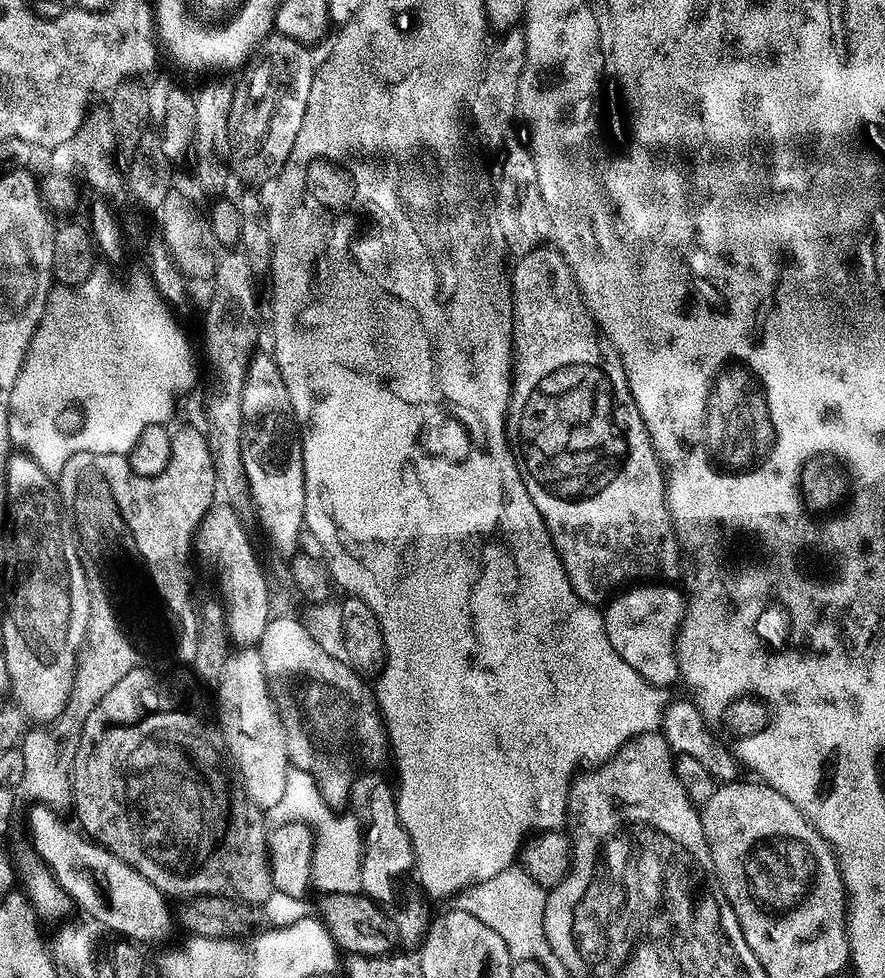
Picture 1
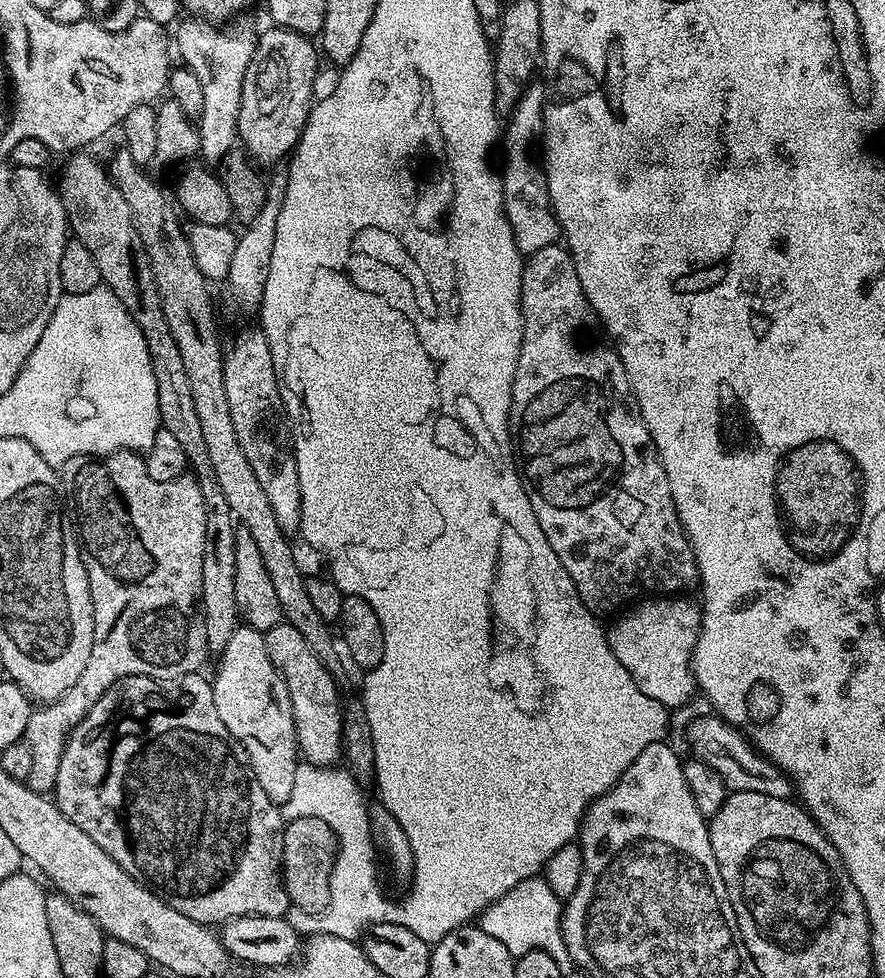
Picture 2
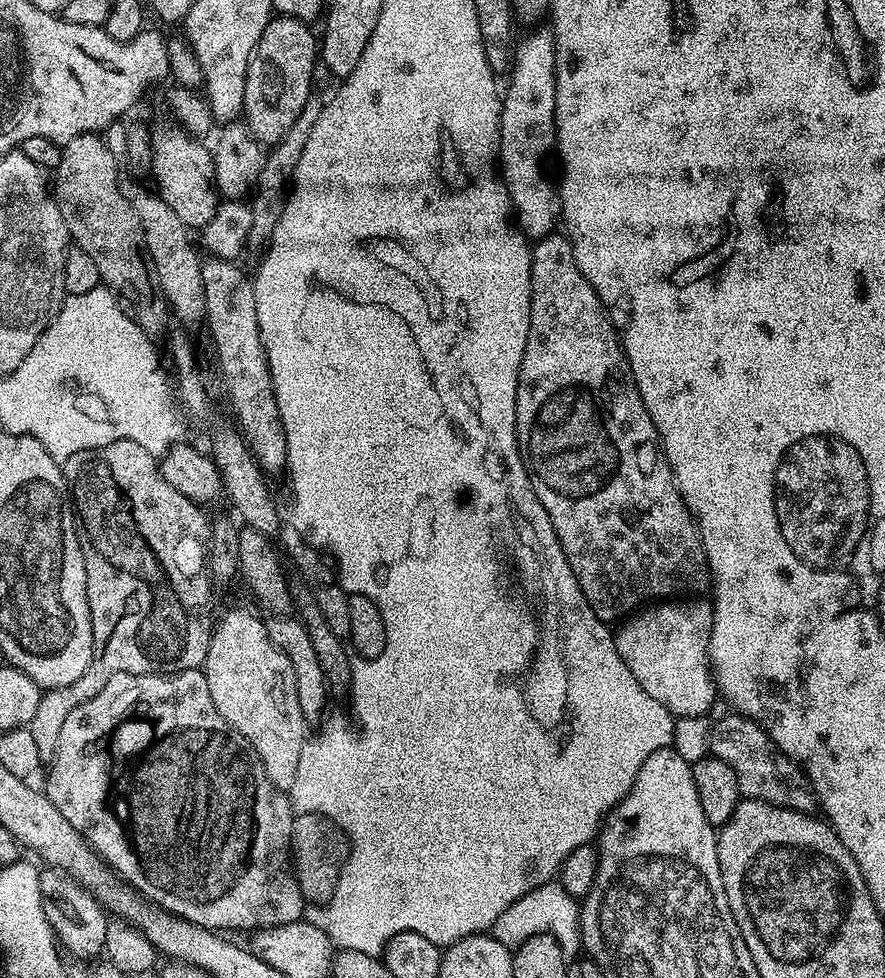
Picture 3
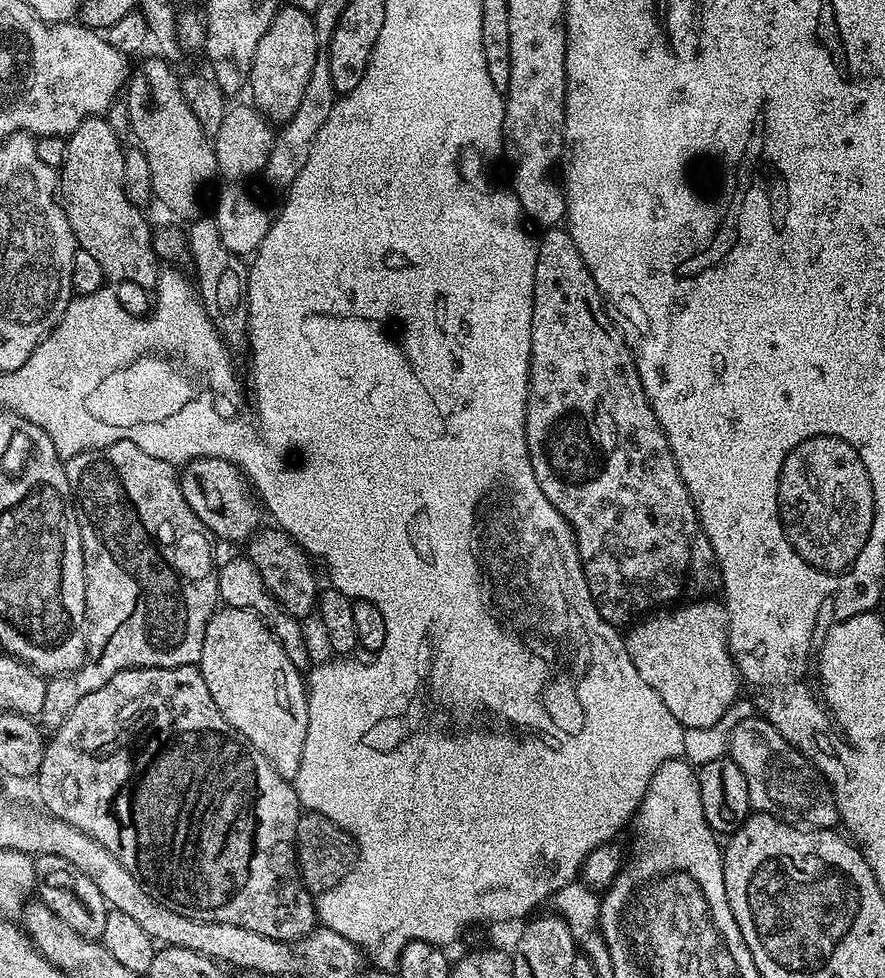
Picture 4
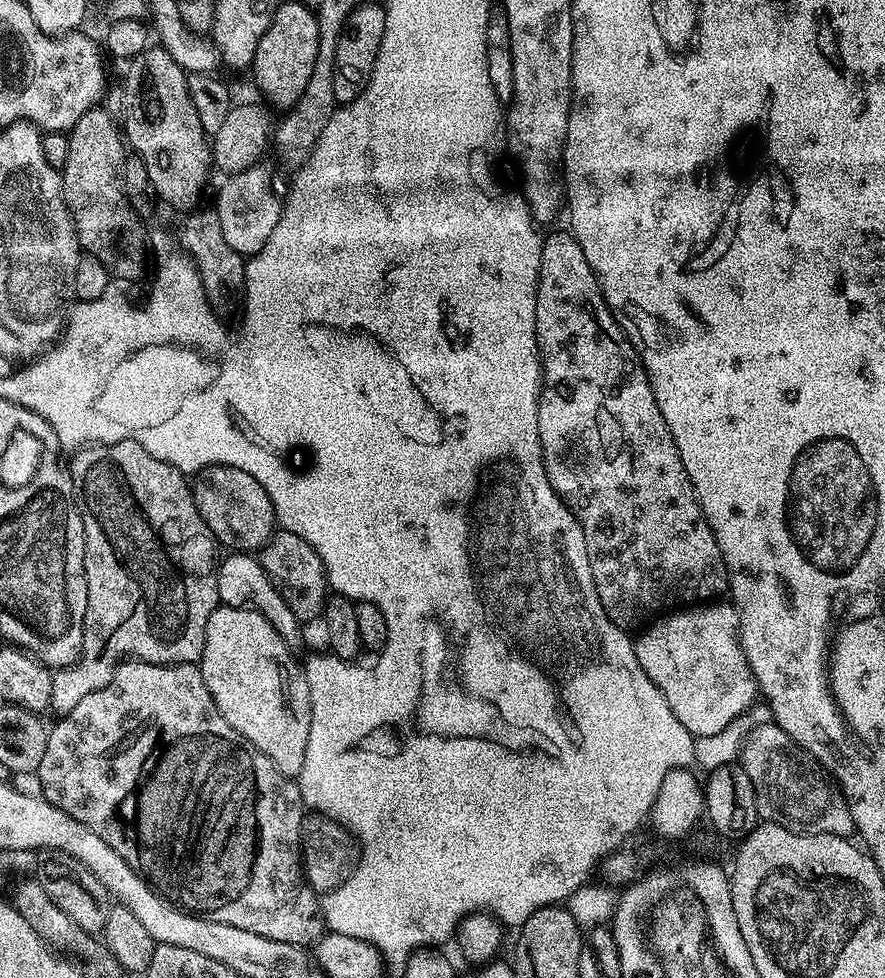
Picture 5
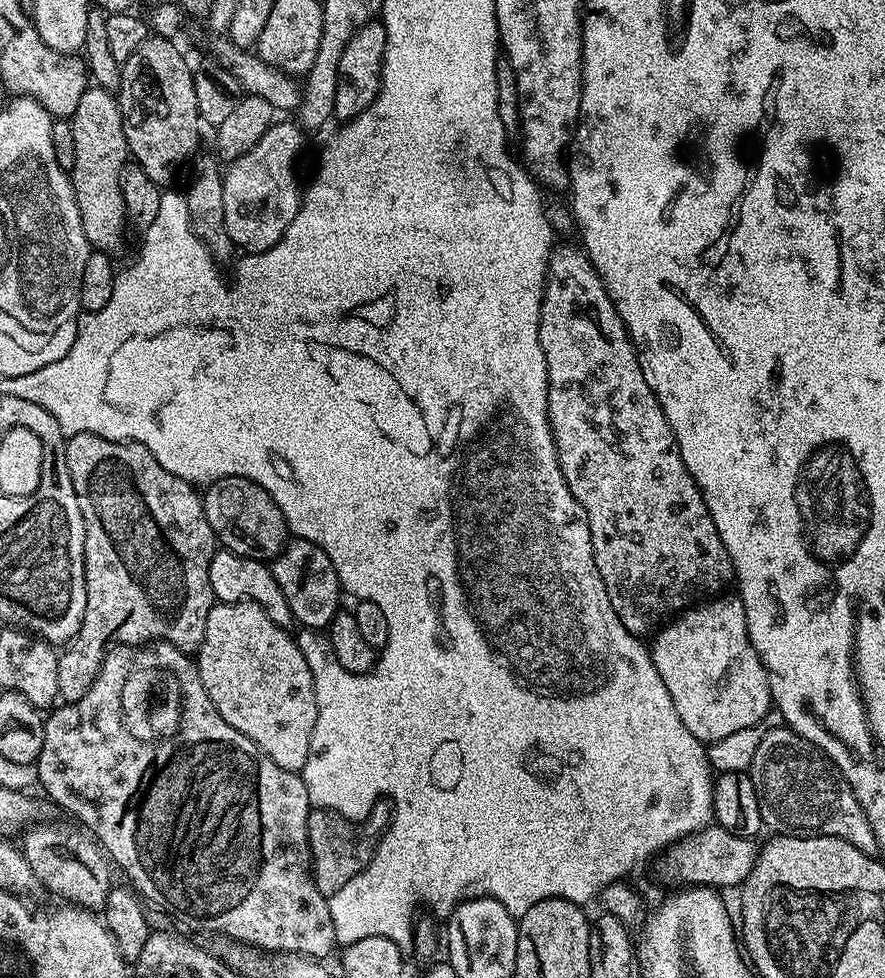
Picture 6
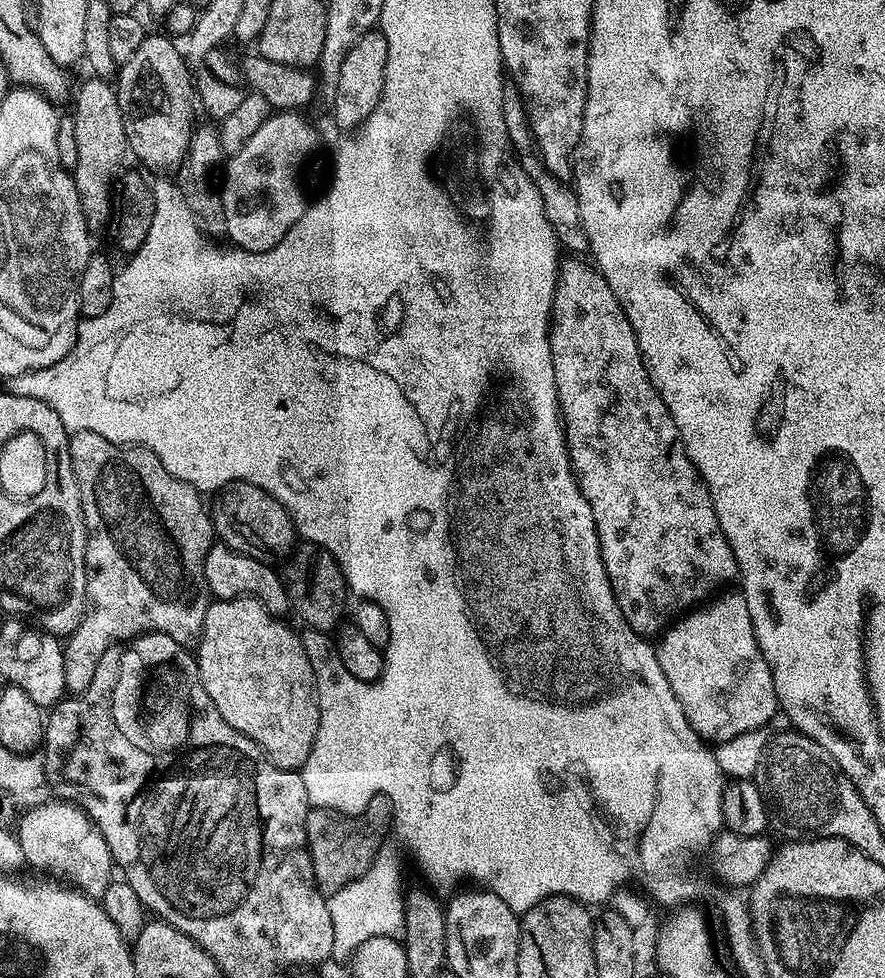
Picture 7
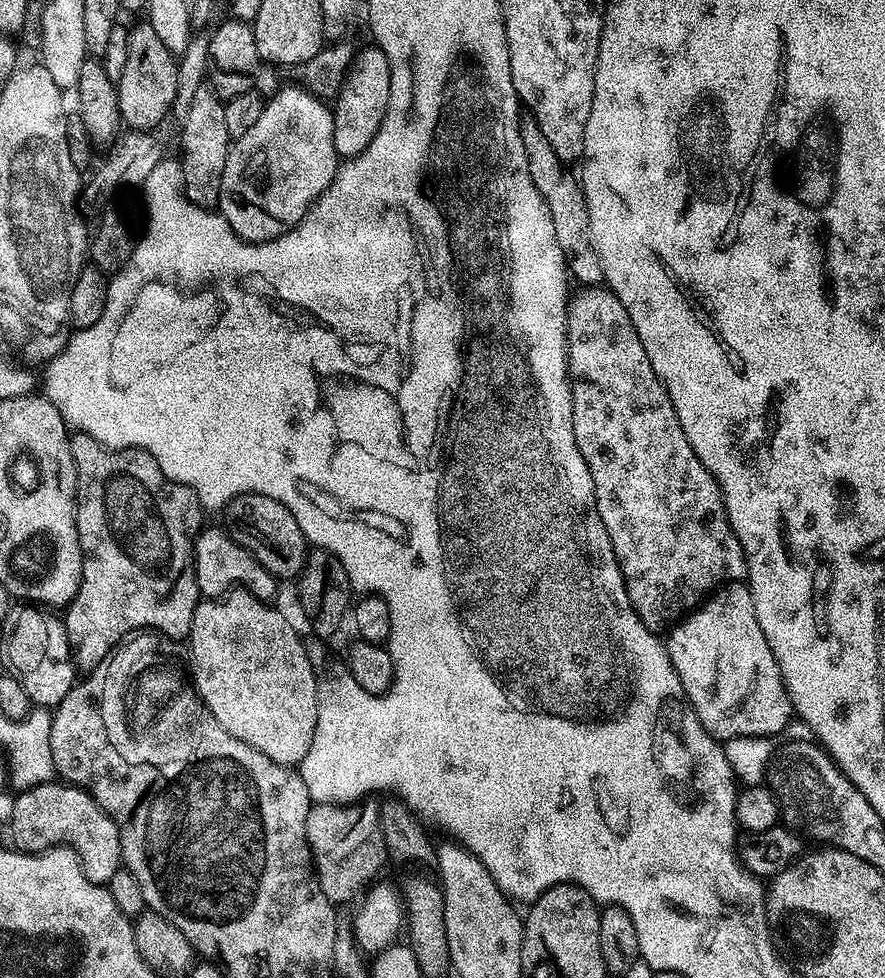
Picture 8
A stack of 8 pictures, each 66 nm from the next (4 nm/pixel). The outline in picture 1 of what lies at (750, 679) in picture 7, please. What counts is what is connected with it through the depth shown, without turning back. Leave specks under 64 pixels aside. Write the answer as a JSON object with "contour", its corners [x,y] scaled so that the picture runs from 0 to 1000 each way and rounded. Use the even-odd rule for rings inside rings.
{"contour":[[[729,595],[722,599],[711,600],[693,609],[681,623],[685,652],[689,652],[689,661],[694,661],[703,677],[707,677],[707,681],[713,681],[731,699],[737,699],[740,703],[758,704],[759,698],[768,695],[768,682],[764,676],[764,652],[773,638],[774,625],[774,606],[768,606],[764,599],[756,599],[750,595]]]}

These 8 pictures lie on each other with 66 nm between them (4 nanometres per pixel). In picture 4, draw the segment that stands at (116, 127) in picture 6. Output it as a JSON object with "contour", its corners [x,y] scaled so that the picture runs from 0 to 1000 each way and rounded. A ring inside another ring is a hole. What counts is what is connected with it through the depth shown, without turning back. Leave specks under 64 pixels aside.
{"contour":[[[116,118],[94,123],[75,143],[77,156],[72,169],[66,172],[66,203],[88,253],[115,272],[119,287],[175,296],[179,263],[174,237],[163,226],[164,218],[150,211],[140,197],[141,152],[136,151],[134,142]]]}

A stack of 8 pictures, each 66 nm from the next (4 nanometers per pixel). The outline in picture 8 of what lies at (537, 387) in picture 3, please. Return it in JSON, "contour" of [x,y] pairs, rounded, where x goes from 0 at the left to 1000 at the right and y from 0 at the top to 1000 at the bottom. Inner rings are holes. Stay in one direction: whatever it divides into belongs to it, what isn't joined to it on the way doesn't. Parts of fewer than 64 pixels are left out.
{"contour":[[[660,292],[656,299],[647,298],[642,309],[640,325],[640,342],[642,344],[642,383],[646,395],[646,430],[649,431],[649,448],[662,476],[667,481],[667,489],[671,489],[671,509],[676,530],[680,530],[680,538],[685,538],[685,546],[689,546],[689,558],[694,560],[694,571],[703,585],[707,607],[714,617],[719,630],[736,646],[750,648],[769,632],[783,625],[801,607],[824,596],[836,595],[844,590],[845,580],[838,558],[820,530],[818,510],[808,489],[789,472],[789,464],[780,460],[780,452],[775,452],[775,444],[771,444],[771,435],[766,433],[766,423],[762,423],[762,411],[757,411],[757,403],[748,395],[748,391],[739,382],[739,374],[734,374],[734,366],[730,366],[730,358],[725,358],[725,346],[716,337],[712,329],[712,321],[707,321],[707,313],[698,309],[693,299],[682,292]]]}

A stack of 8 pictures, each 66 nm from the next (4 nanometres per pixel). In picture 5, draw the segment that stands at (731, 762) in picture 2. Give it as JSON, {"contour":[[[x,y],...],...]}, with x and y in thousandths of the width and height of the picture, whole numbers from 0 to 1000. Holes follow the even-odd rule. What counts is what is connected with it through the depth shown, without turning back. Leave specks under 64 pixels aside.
{"contour":[[[875,738],[859,740],[849,747],[838,764],[836,780],[847,796],[847,804],[852,804],[854,833],[860,839],[902,853],[962,856],[967,851],[960,824],[939,788]]]}

